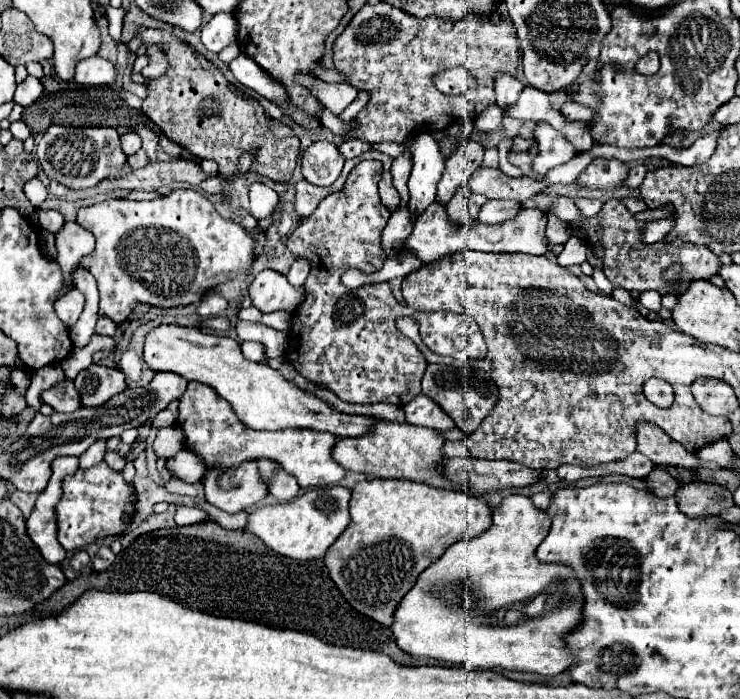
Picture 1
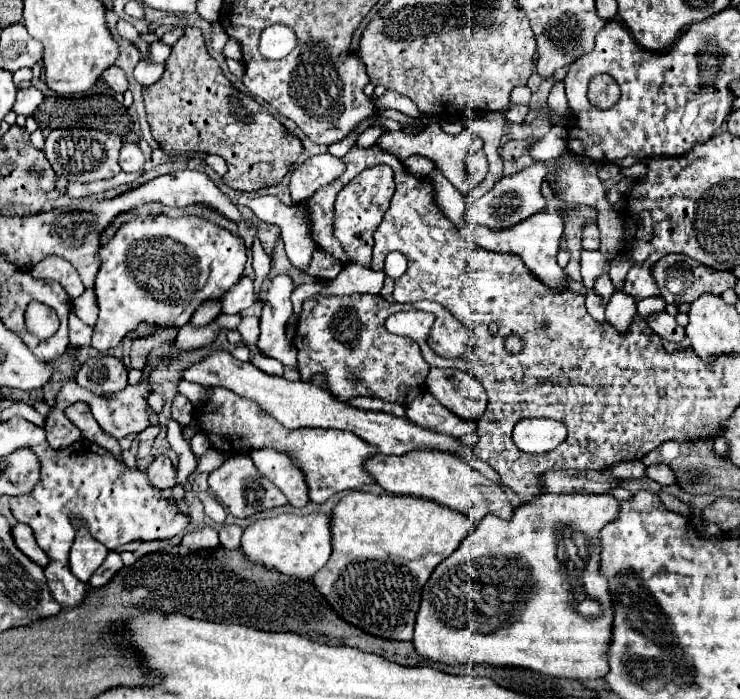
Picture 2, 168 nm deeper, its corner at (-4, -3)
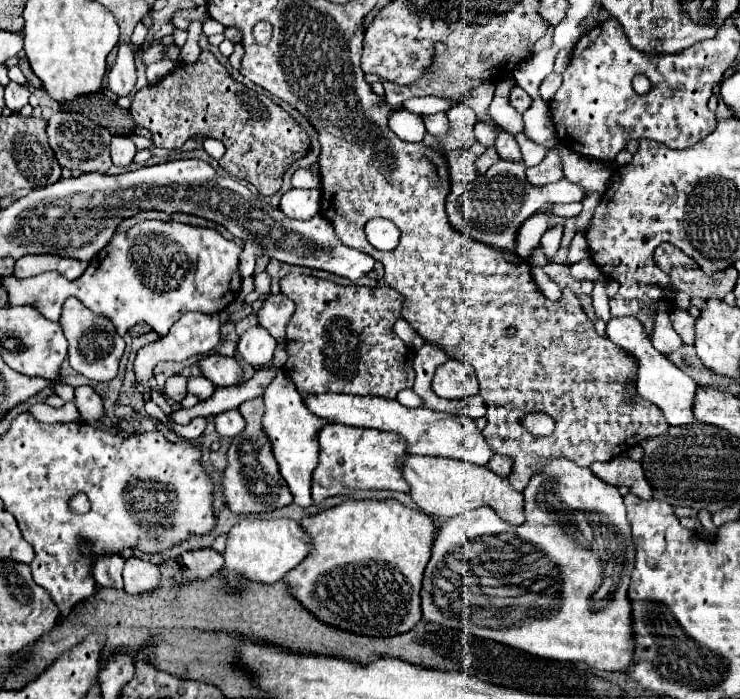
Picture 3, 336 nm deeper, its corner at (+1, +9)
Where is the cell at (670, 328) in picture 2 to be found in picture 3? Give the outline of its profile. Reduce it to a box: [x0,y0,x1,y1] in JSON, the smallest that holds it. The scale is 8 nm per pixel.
[672,310,694,344]

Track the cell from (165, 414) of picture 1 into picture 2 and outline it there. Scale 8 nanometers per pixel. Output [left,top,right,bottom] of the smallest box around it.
[171,394,193,426]

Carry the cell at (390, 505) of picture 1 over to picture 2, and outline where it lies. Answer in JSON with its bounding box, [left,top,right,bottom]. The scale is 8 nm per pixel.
[313,492,475,640]

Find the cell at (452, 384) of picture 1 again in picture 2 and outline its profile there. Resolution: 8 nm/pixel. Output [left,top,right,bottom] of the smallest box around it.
[427,368,487,422]

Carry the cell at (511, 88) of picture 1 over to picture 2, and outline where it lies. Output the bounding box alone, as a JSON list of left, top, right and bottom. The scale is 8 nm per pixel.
[505,104,529,122]

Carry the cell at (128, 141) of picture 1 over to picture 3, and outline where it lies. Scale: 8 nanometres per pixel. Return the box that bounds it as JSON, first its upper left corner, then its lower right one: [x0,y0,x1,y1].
[110,136,136,166]

